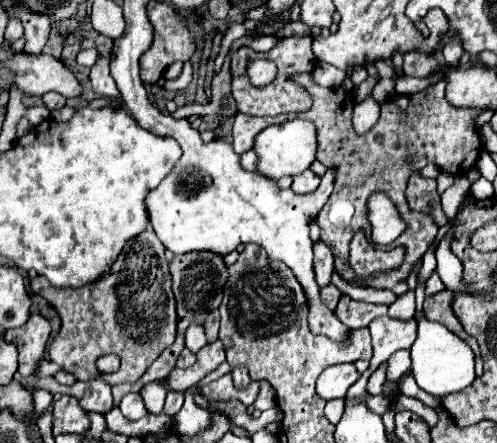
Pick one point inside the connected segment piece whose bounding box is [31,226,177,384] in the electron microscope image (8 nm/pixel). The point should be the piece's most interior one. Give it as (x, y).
(130, 311)

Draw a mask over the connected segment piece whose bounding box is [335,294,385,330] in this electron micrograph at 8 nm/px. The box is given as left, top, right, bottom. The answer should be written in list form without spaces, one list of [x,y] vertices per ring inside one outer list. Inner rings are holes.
[[[343,294],[335,314],[351,330],[353,328],[367,328],[371,324],[371,320],[375,320],[379,316],[385,316],[385,306],[355,302],[347,294]]]

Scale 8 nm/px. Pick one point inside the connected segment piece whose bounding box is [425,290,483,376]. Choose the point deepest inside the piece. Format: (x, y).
(438, 308)

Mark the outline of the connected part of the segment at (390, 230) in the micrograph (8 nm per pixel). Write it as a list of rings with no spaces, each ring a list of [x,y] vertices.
[[[373,192],[369,196],[367,218],[371,224],[371,240],[375,244],[391,244],[407,228],[397,206],[385,196],[385,192]]]

